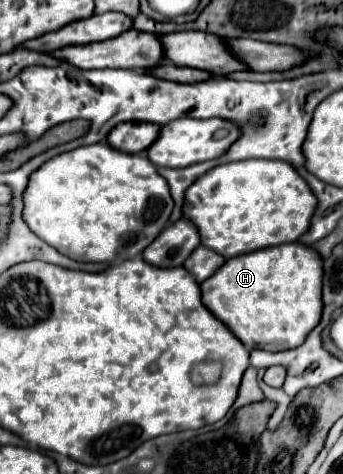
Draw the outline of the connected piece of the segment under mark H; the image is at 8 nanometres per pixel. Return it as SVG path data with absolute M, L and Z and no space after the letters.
M288 243L276 245L268 249L260 249L256 253L246 253L228 259L212 277L208 277L202 289L204 305L230 327L230 331L248 347L248 349L266 349L266 351L282 351L294 349L308 333L320 323L322 315L322 257L314 247L304 243Z

